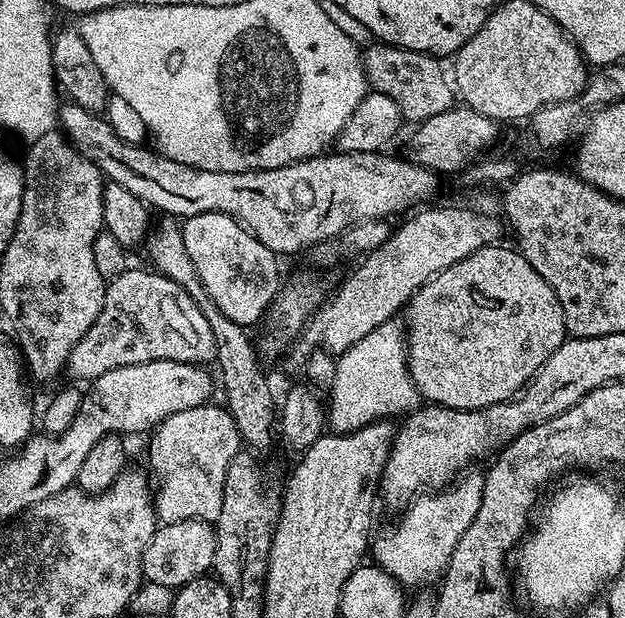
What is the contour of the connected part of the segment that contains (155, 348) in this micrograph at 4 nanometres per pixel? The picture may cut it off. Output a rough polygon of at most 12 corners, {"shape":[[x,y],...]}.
{"shape":[[151,268],[105,284],[66,369],[204,365],[214,331]]}

